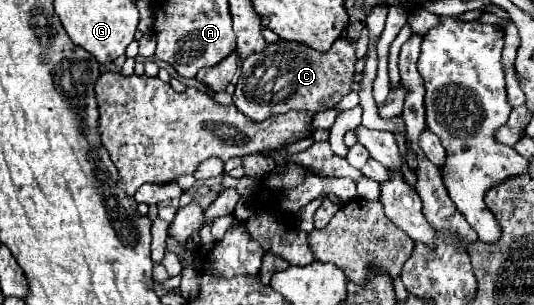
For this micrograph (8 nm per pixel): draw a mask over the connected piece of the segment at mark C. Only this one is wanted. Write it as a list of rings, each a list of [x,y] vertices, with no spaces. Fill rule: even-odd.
[[[339,38],[329,52],[317,52],[299,42],[279,40],[277,44],[269,44],[265,52],[251,54],[243,62],[233,94],[233,106],[251,120],[265,120],[289,110],[317,114],[319,110],[333,108],[351,92],[355,62],[355,48],[347,38]]]

